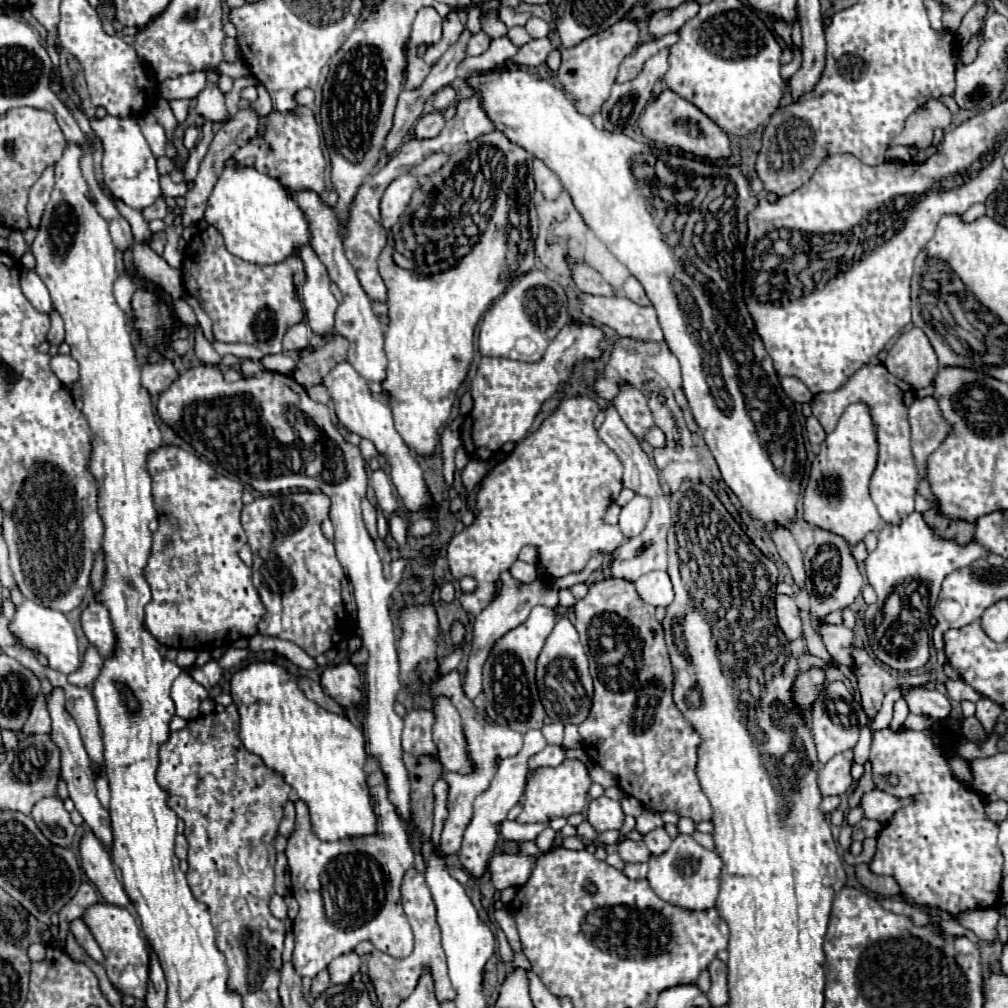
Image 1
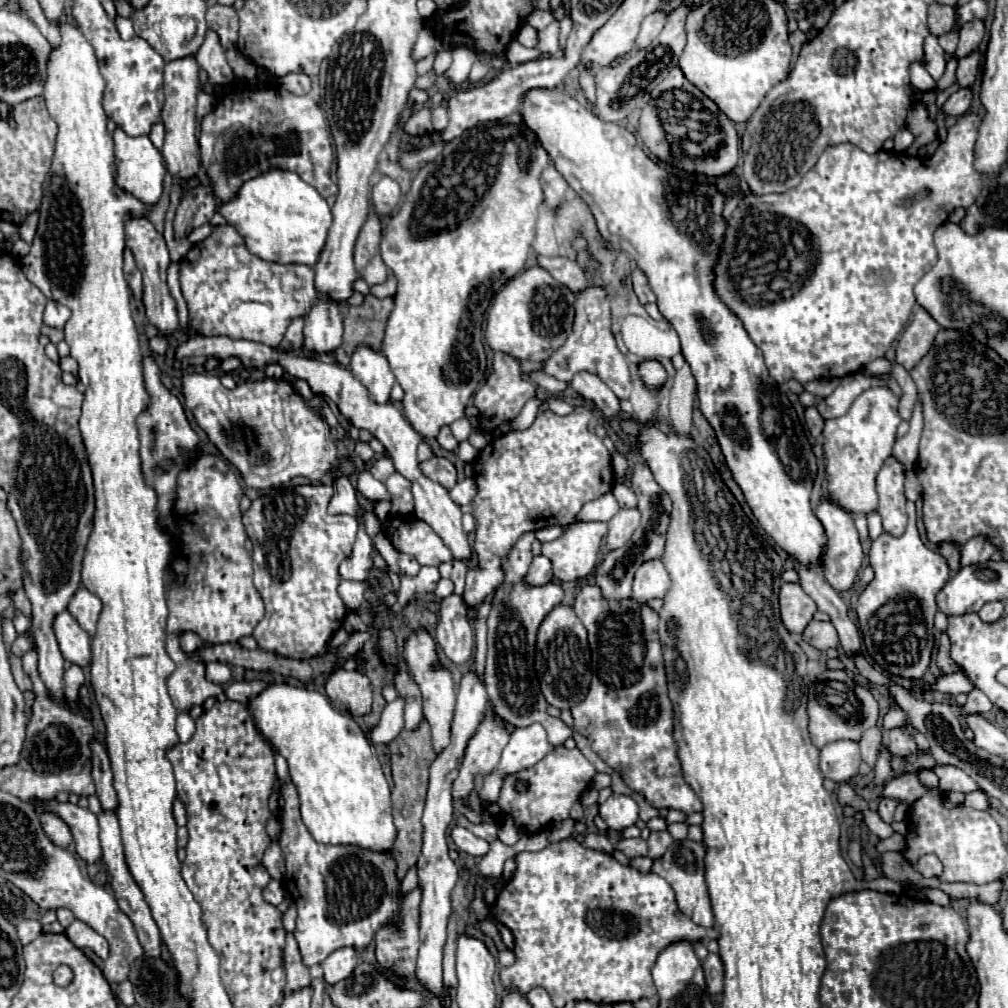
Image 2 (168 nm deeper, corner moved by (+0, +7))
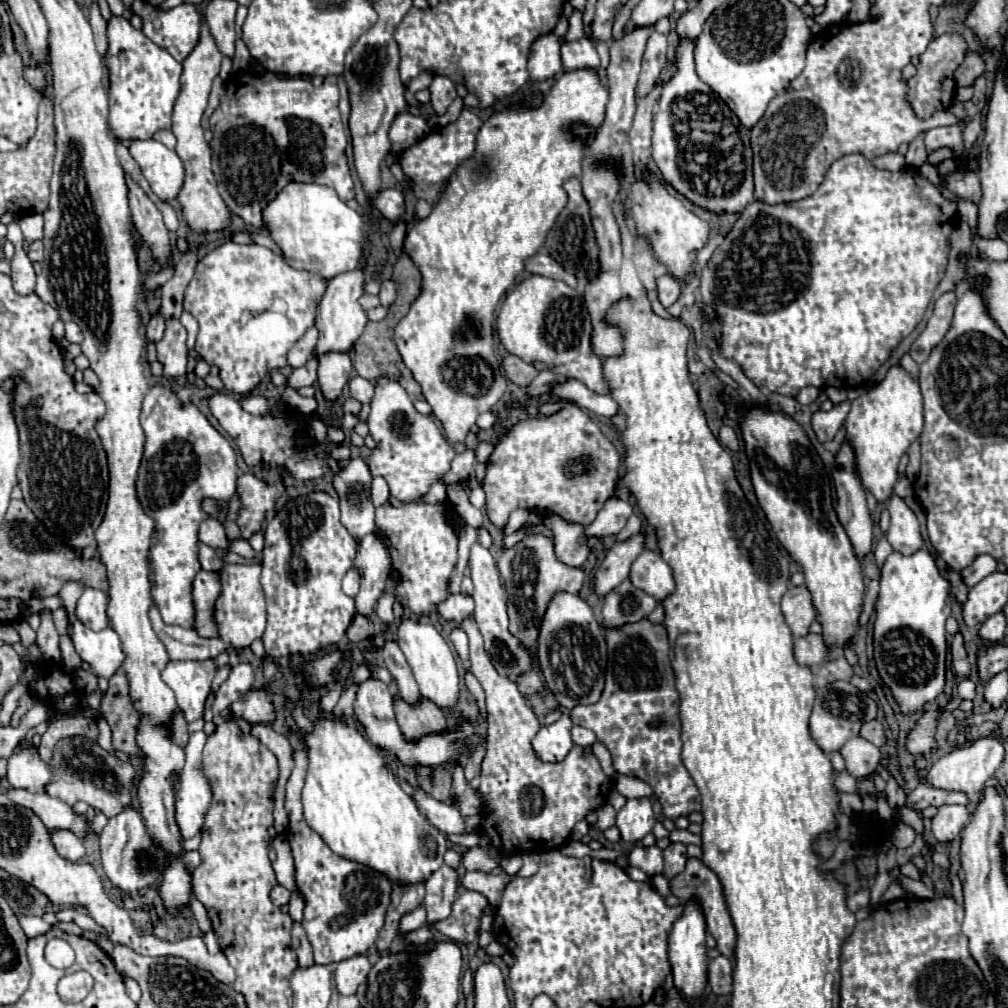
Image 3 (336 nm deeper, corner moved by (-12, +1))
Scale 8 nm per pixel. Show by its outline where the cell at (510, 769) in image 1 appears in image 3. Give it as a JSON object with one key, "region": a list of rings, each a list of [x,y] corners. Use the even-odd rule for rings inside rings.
{"region":[[[562,716],[558,722],[550,726],[542,726],[532,740],[532,748],[536,756],[542,762],[560,762],[572,746],[570,728],[572,728],[572,722],[568,716]]]}

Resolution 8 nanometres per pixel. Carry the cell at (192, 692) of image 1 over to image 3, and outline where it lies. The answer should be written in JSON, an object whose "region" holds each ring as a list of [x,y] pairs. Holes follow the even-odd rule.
{"region":[[[194,732],[186,744],[186,766],[180,776],[180,790],[176,794],[176,822],[180,826],[182,838],[192,838],[200,832],[202,820],[210,804],[210,784],[200,770],[202,748],[206,744],[206,734]]]}

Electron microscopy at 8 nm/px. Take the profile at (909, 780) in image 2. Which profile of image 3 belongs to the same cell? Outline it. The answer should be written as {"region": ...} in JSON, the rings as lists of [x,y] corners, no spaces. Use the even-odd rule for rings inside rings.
{"region":[[[980,738],[976,742],[970,742],[970,746],[962,746],[952,750],[950,754],[942,756],[932,764],[932,768],[926,770],[926,782],[930,788],[942,788],[942,790],[954,790],[964,792],[968,796],[980,794],[984,790],[986,780],[994,774],[994,770],[1004,760],[1004,746],[996,738]]]}

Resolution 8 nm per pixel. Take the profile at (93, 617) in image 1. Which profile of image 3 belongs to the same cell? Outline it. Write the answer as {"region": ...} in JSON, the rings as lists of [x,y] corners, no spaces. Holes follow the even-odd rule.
{"region":[[[86,588],[78,600],[76,616],[84,626],[88,626],[92,630],[104,630],[108,626],[106,604],[108,604],[108,598],[102,590]]]}

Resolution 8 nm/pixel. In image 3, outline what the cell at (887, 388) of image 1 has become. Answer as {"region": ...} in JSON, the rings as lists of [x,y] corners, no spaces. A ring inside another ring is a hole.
{"region":[[[896,494],[886,502],[886,508],[892,518],[886,538],[892,544],[892,548],[902,554],[914,554],[914,550],[920,550],[922,534],[920,534],[920,522],[916,514]]]}

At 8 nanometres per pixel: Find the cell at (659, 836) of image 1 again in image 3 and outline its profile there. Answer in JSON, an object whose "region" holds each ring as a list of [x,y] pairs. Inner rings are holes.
{"region":[[[674,844],[664,850],[664,876],[674,878],[676,874],[682,872],[682,866],[686,864],[686,846],[684,844]]]}

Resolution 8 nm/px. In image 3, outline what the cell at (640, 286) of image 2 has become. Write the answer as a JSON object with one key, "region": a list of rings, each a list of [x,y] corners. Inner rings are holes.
{"region":[[[666,274],[666,276],[660,276],[660,278],[656,280],[656,284],[658,284],[658,300],[662,302],[664,308],[672,306],[672,304],[680,298],[682,288],[680,288],[678,280],[674,280],[672,276],[668,276],[668,274]]]}

